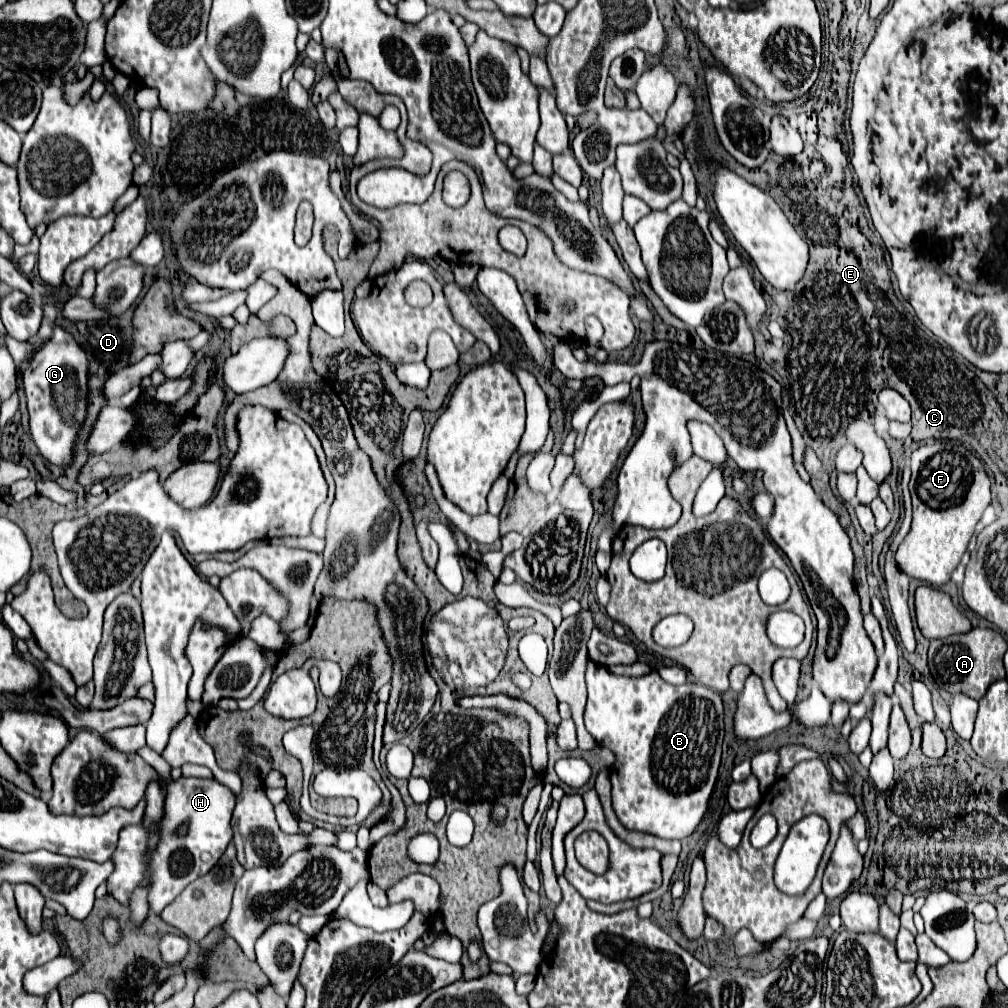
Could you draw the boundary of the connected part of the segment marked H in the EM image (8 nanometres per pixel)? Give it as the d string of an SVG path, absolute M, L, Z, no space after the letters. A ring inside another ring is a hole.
M143 746L139 754L159 772L159 778L167 784L165 816L161 822L161 840L159 840L159 848L151 854L151 862L149 862L149 868L151 868L149 910L159 914L167 904L171 904L183 892L187 884L191 884L199 876L205 876L225 852L233 836L229 820L235 806L235 796L227 786L219 784L217 780L187 778L187 776L173 780L171 766L167 764L167 760L147 746ZM183 824L187 824L187 834L179 836L177 830Z

